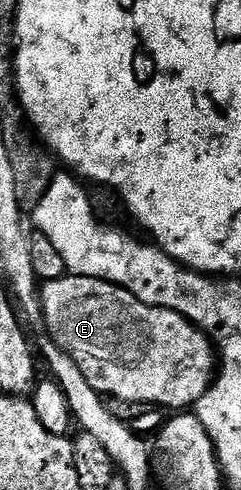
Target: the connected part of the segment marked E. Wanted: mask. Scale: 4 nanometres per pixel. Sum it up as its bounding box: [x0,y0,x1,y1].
[41,275,216,411]

